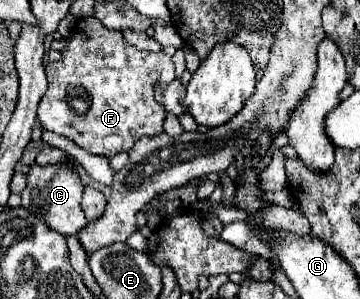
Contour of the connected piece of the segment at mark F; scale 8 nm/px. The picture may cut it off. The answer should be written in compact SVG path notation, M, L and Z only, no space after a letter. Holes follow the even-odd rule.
M96 17L80 19L76 25L76 31L66 39L68 49L62 51L64 59L58 63L48 63L46 77L48 77L48 91L40 99L38 105L38 121L46 131L52 131L56 135L64 135L90 151L92 155L102 157L114 157L120 151L130 151L134 143L140 137L156 137L164 133L164 119L166 111L164 107L154 99L154 87L156 83L170 83L174 79L174 63L164 53L148 53L140 51L132 45L128 45L122 39L120 31L106 29ZM88 97L90 107L84 113L78 113L74 109L74 99Z

